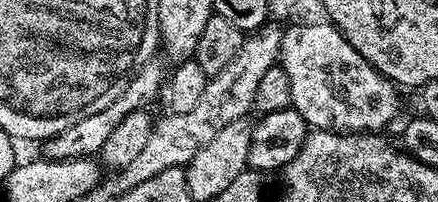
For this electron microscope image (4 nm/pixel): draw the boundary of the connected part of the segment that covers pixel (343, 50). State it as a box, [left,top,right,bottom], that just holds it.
[278,22,399,133]

